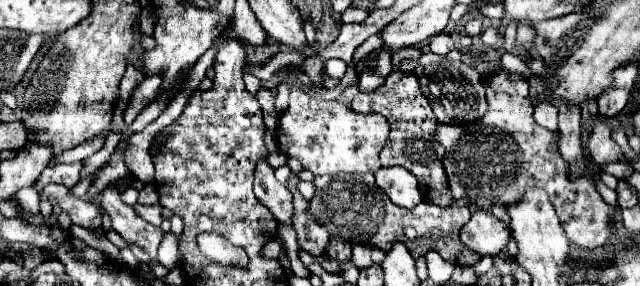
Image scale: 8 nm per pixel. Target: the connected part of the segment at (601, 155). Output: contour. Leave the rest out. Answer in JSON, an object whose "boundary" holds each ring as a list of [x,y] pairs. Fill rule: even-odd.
{"boundary":[[[600,117],[592,129],[590,139],[588,139],[588,149],[590,149],[592,159],[598,161],[600,165],[602,163],[614,163],[614,161],[622,159],[622,153],[620,153],[622,149],[614,143],[614,139],[610,137],[606,121]]]}

